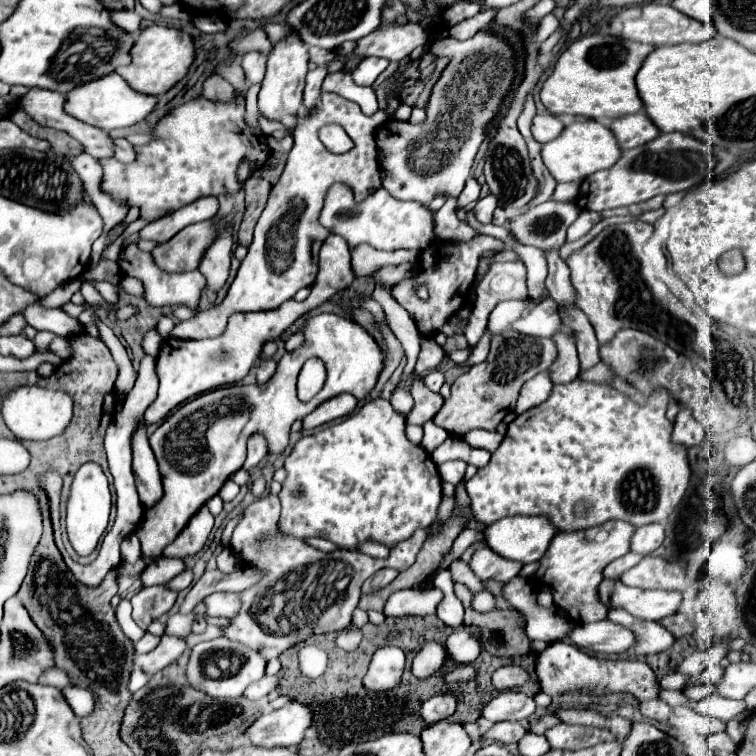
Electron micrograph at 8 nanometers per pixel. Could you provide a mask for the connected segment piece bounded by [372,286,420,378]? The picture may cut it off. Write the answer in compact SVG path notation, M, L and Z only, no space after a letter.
M376 286L374 300L378 300L386 312L389 327L400 341L406 356L406 368L402 378L406 378L415 368L420 351L420 337L409 313L392 297L388 288Z

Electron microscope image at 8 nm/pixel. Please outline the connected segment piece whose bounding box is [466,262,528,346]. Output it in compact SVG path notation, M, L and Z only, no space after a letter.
M522 262L492 264L484 280L478 282L476 286L476 298L466 326L468 344L474 346L482 338L488 316L498 302L516 300L516 298L528 298L526 266Z

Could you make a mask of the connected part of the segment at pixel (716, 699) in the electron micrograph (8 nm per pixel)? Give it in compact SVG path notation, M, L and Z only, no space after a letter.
M710 694L706 696L704 700L700 700L696 706L694 706L700 714L706 714L706 716L714 716L718 720L732 720L736 718L738 714L742 714L746 710L746 702L744 700L728 700L728 698L722 698L718 694Z

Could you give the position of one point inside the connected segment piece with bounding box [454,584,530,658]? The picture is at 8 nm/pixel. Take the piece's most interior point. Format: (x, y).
(498, 632)

